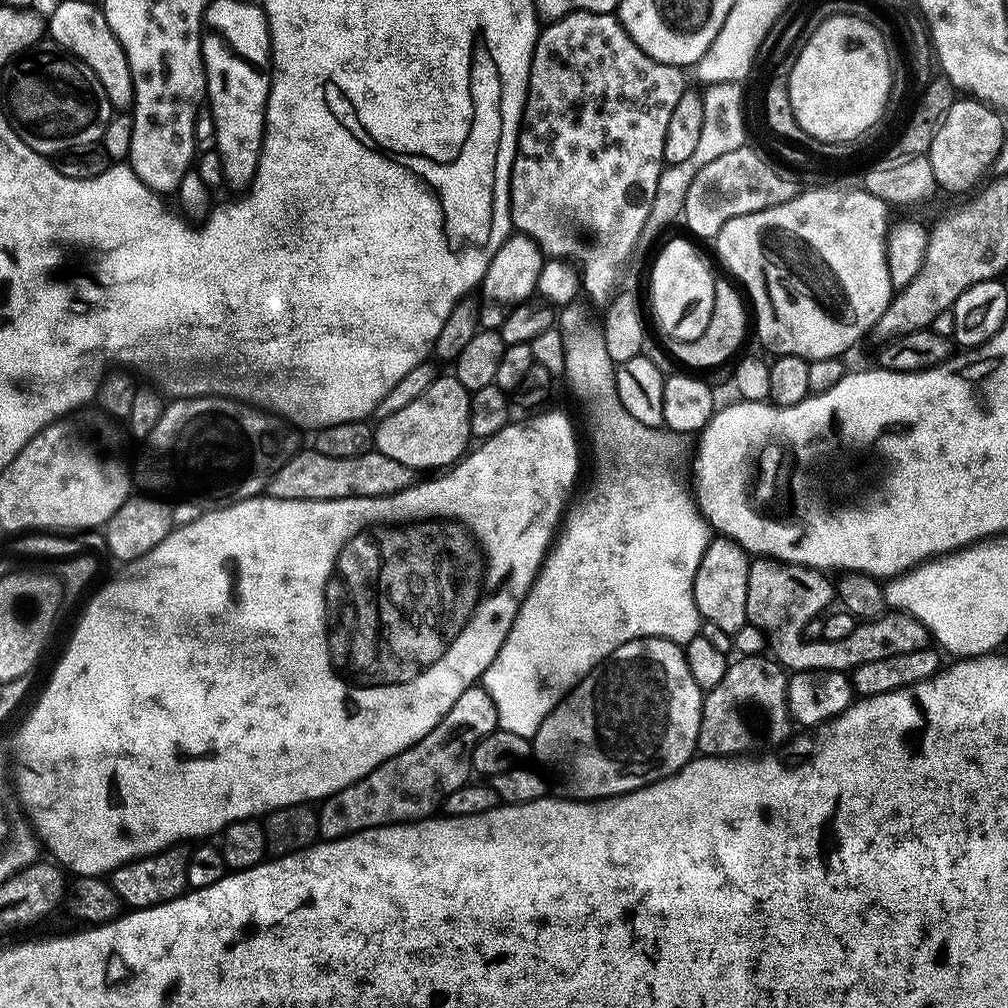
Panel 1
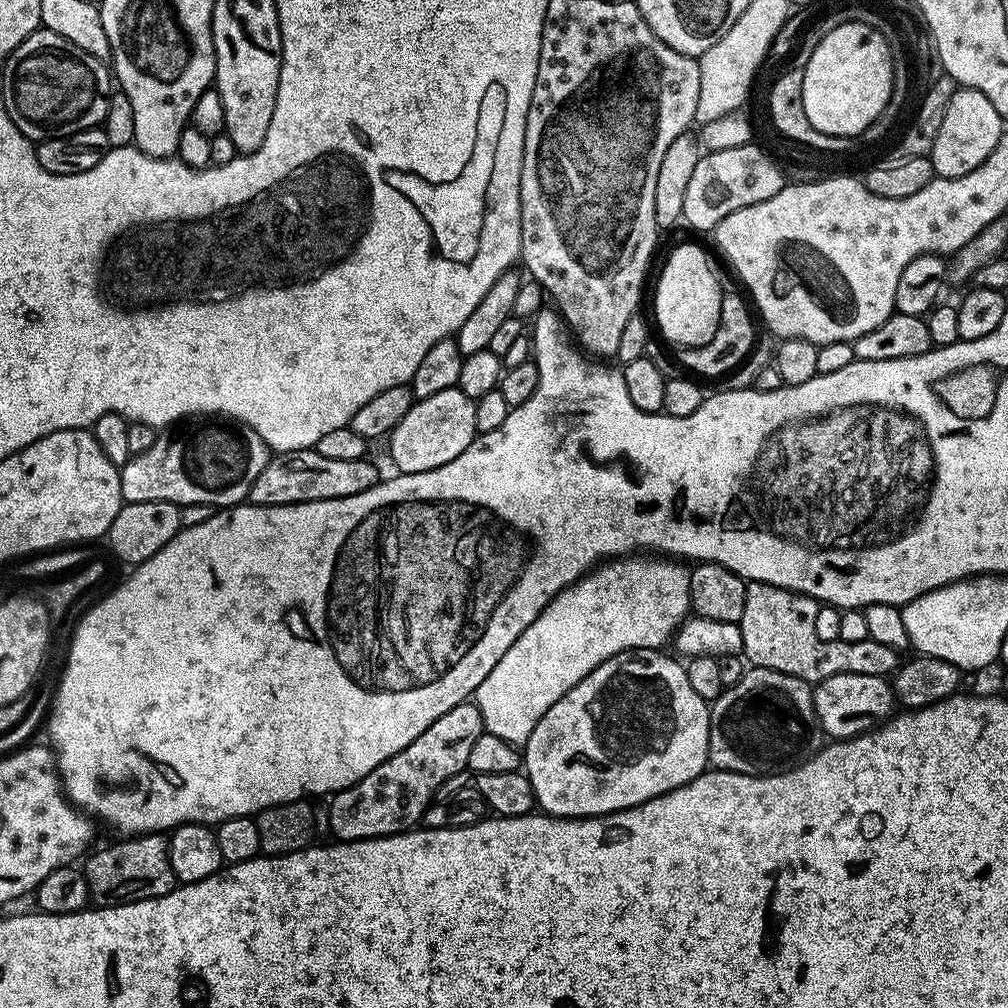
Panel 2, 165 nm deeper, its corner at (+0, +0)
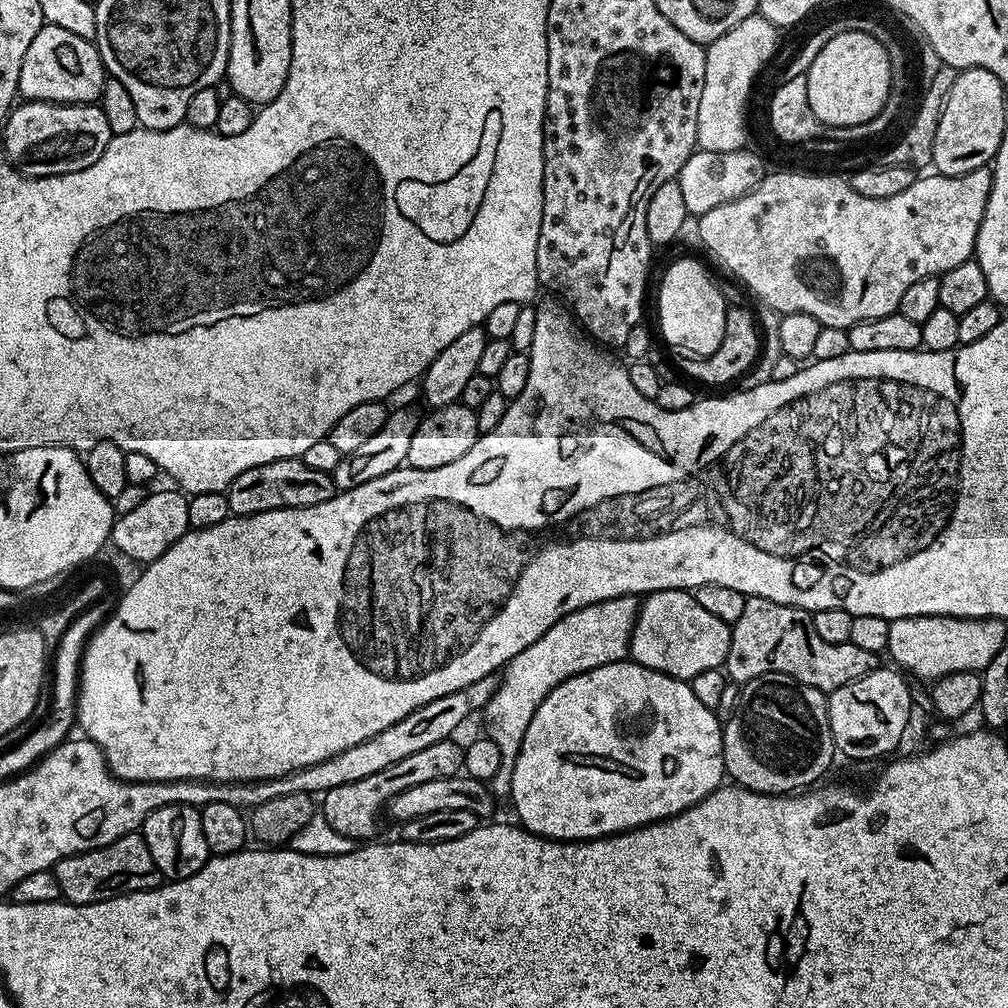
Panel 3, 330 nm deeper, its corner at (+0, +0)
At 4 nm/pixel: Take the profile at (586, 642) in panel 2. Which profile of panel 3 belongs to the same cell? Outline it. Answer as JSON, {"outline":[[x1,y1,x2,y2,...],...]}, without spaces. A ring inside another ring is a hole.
{"outline":[[619,596,613,600,603,600,601,604,591,604,561,616,538,642,526,646,503,669,502,679,497,683,496,692,482,710,490,723,496,727,494,739,498,750,502,750,502,763,498,774,490,782,493,795,502,800,512,793,514,762,522,746,526,726,534,718,534,710,562,682,574,678,591,668,603,664,613,664,629,655,632,631,638,615,638,600,635,596]]}

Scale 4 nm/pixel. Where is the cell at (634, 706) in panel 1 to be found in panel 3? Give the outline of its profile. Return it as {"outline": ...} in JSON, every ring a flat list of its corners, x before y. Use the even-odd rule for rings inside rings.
{"outline":[[625,658,614,662,613,664,603,664,597,668,591,668,589,672,578,674,574,678,570,678,566,682,562,682,558,686,554,686,554,690,550,690,550,694,546,694,546,698,538,706,538,710,534,710,534,718,530,718,530,726,526,726,524,737,522,738,522,746,518,754,518,762,514,762,514,774,512,782,512,793,510,802,512,808,516,811,515,819,519,821,528,831,533,832,536,836,543,836,545,840,566,840,575,842,578,840,598,840,602,836,613,836,616,832,628,832,631,828,640,828,644,824,653,824,659,820,669,820,671,816,677,816,680,812,685,812,687,808,694,807,698,802,702,802,716,788,721,787,725,783,726,773,724,770,724,730,716,717,713,709,702,706,702,702,698,702,698,698,694,695,691,683,687,680,679,680,673,676,667,676,665,672,658,670,650,670,646,666,633,662,631,659]]}

